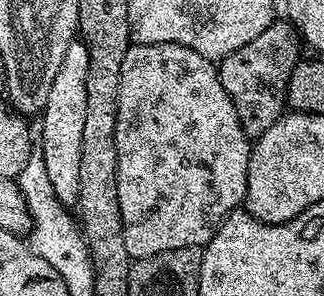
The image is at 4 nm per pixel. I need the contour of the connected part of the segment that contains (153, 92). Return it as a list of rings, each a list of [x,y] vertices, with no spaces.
[[[135,43],[125,53],[125,61],[121,61],[121,89],[117,97],[117,197],[121,201],[121,221],[125,249],[132,260],[153,257],[157,253],[165,253],[169,249],[185,249],[186,247],[207,246],[207,242],[215,236],[227,214],[236,210],[247,197],[247,174],[251,160],[252,140],[247,138],[245,129],[241,129],[241,121],[237,117],[237,109],[225,93],[225,85],[221,85],[218,66],[206,59],[201,53],[176,43]]]

